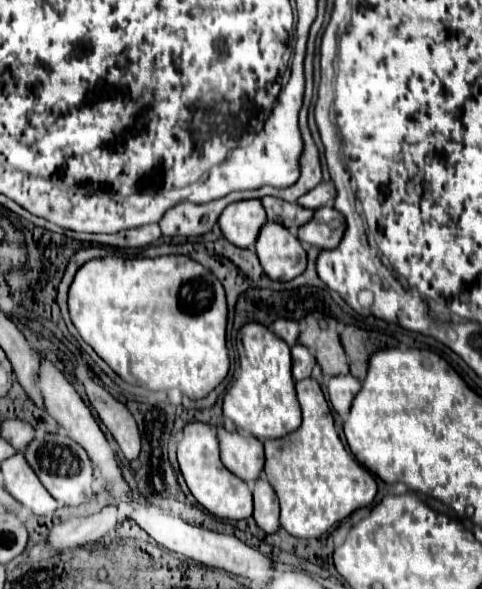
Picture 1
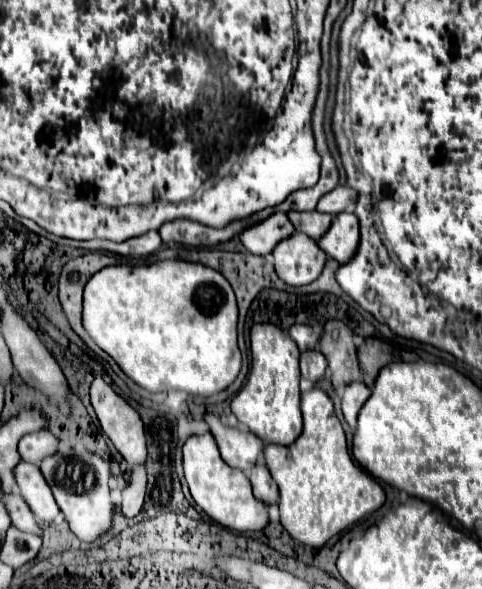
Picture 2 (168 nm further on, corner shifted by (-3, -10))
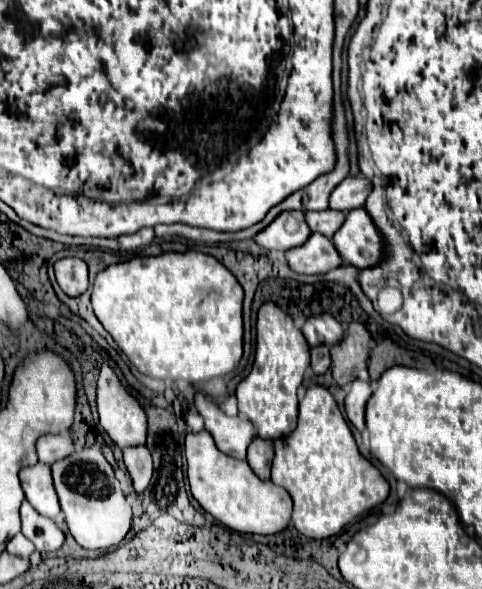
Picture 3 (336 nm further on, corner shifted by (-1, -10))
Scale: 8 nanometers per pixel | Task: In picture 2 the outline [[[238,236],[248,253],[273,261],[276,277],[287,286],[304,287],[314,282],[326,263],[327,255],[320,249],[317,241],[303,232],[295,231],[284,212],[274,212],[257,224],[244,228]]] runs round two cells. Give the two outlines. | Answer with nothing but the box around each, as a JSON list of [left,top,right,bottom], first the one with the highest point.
[[238,212,295,258],[270,231,327,287]]

